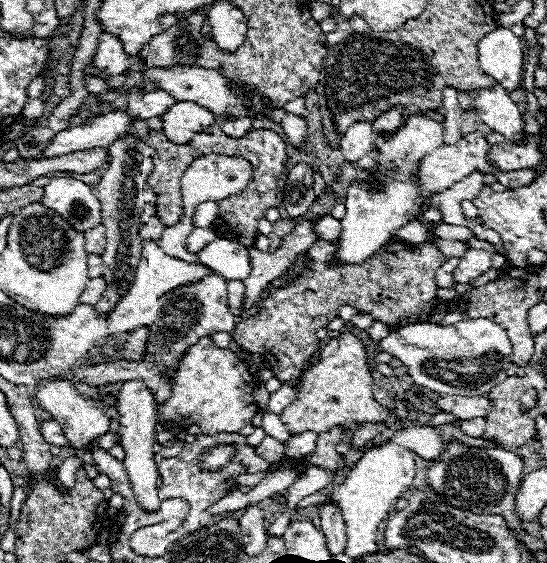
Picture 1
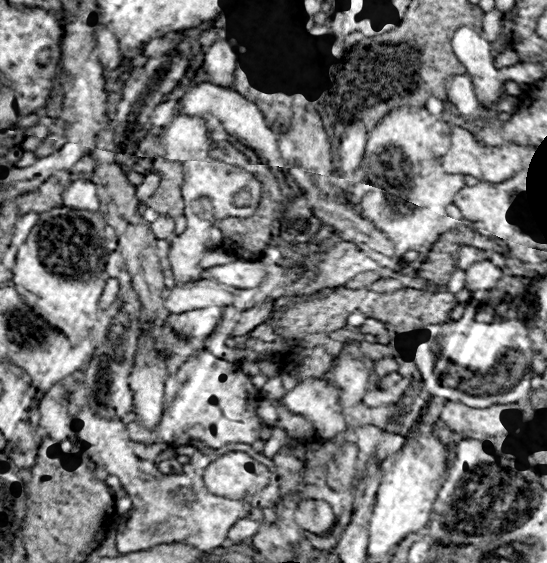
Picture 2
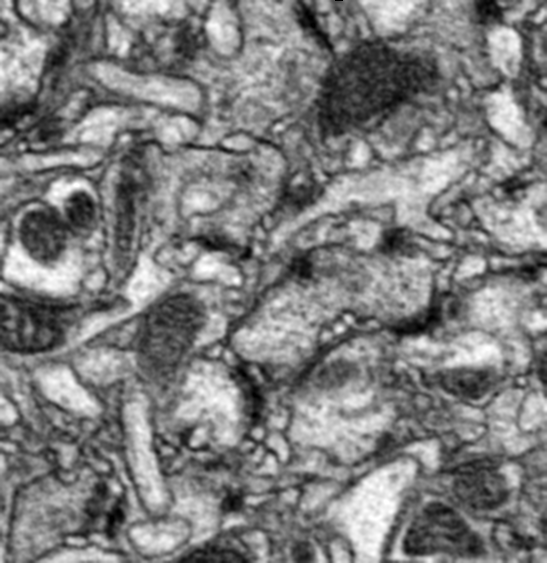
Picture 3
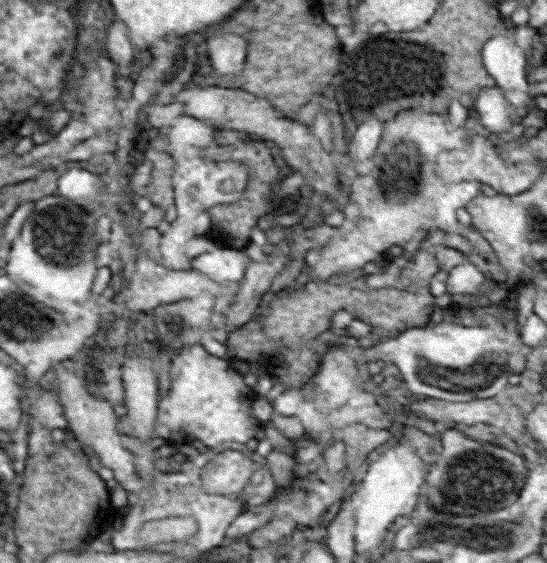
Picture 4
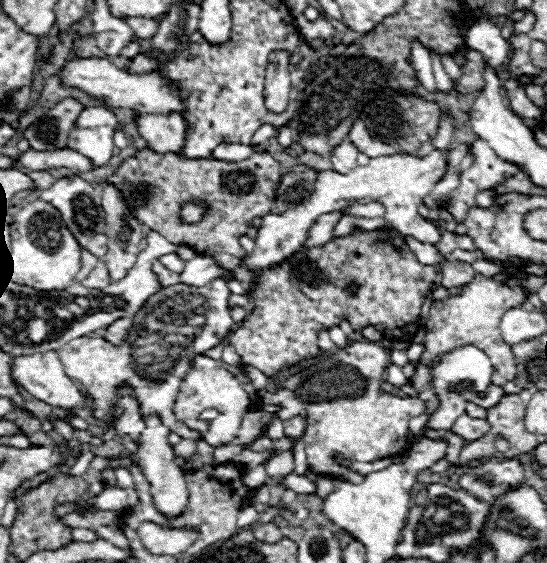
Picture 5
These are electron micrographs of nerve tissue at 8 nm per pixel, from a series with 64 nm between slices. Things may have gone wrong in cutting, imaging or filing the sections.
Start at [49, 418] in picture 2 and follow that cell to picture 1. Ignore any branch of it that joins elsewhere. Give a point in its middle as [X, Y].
[51, 431]

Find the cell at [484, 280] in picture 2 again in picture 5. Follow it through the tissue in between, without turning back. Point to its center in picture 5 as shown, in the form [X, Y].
[455, 273]

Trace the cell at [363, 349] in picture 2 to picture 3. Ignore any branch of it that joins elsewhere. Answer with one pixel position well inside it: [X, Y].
[476, 360]

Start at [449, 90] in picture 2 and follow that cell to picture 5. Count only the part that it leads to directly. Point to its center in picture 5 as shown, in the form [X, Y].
[490, 119]

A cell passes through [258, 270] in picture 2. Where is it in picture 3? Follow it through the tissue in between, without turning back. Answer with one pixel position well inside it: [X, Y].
[213, 265]

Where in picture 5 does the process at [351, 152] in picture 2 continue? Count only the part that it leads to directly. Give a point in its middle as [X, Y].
[344, 156]

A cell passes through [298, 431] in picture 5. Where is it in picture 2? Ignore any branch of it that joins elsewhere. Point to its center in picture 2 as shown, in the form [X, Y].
[320, 404]

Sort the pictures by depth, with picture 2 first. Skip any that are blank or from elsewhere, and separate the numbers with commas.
2, 4, 1, 3, 5

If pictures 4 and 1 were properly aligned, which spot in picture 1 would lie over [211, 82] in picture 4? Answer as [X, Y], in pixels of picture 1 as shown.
[215, 64]

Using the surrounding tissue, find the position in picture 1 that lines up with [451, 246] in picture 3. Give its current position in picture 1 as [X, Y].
[455, 243]

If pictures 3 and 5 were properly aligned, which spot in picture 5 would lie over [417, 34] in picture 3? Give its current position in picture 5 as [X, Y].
[395, 36]

